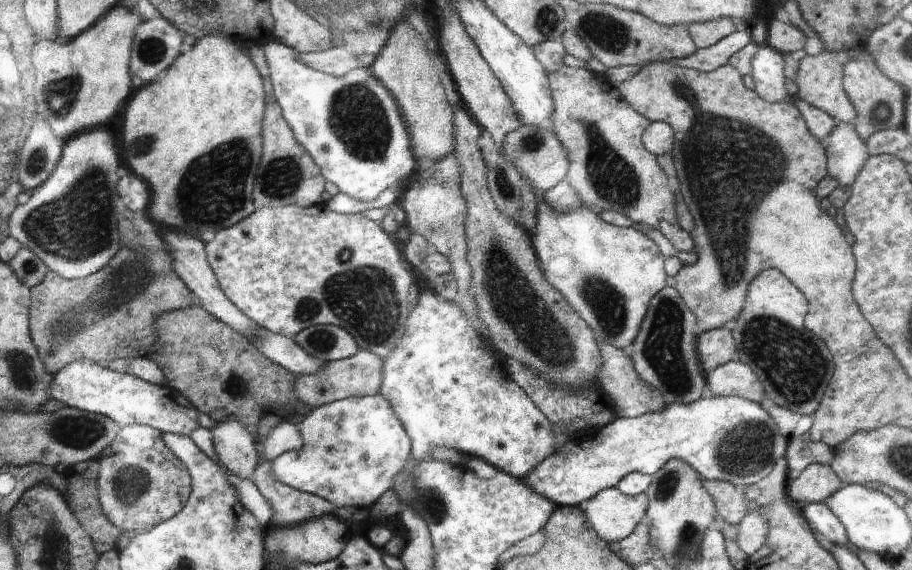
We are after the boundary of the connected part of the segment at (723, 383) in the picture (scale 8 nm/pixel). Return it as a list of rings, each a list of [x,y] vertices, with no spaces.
[[[734,359],[714,368],[707,375],[710,394],[740,397],[761,405],[765,390],[749,365]]]

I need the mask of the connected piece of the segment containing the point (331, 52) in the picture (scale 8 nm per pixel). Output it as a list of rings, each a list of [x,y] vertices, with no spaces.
[[[332,47],[311,53],[297,52],[296,56],[305,62],[306,66],[311,66],[314,70],[326,72],[335,77],[343,77],[354,68],[358,68],[358,58],[342,48]]]

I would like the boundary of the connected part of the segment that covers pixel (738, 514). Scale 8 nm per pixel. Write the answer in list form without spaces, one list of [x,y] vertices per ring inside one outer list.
[[[702,480],[716,502],[719,518],[728,524],[738,525],[747,514],[750,491],[727,482]]]

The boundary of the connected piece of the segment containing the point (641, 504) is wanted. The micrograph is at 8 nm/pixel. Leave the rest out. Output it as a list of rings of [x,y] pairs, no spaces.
[[[616,487],[601,490],[596,497],[581,502],[580,507],[587,514],[589,523],[593,529],[605,540],[605,542],[618,542],[624,540],[637,528],[637,525],[645,518],[649,498],[646,493],[627,495]]]

